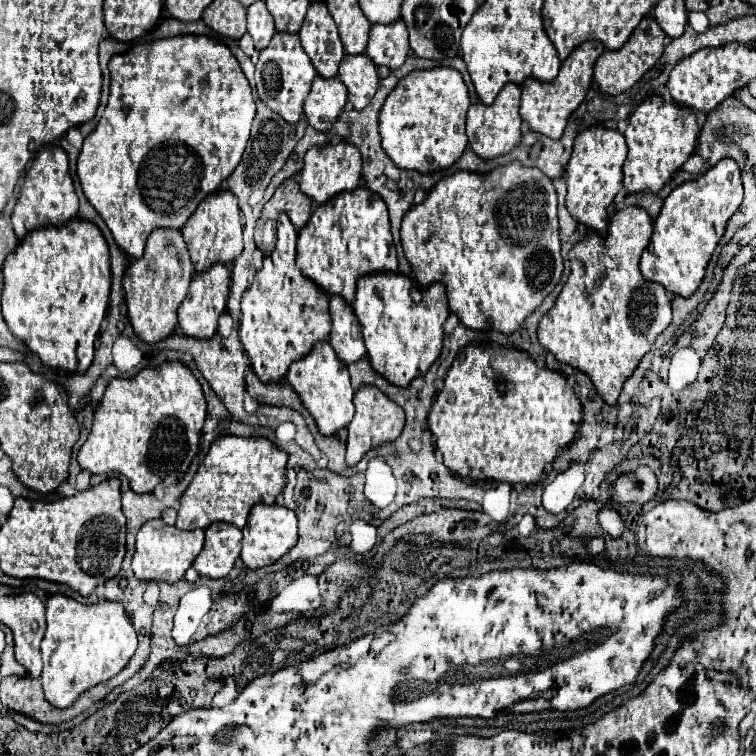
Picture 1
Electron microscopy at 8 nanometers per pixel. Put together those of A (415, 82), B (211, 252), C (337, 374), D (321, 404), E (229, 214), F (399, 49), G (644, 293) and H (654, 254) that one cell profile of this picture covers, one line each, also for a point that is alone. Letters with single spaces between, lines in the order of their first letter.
A
B E
C D
F
G
H

